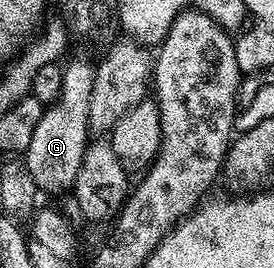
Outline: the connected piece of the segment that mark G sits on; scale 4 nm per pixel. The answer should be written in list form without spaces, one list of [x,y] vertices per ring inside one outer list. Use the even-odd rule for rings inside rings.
[[[82,56],[69,60],[65,61],[62,69],[63,85],[60,87],[59,96],[52,104],[43,107],[40,122],[37,123],[32,140],[24,153],[28,174],[32,174],[32,182],[36,182],[38,191],[42,194],[66,194],[73,189],[76,174],[80,174],[82,159],[88,147],[88,110],[92,98],[95,65],[89,64]]]

